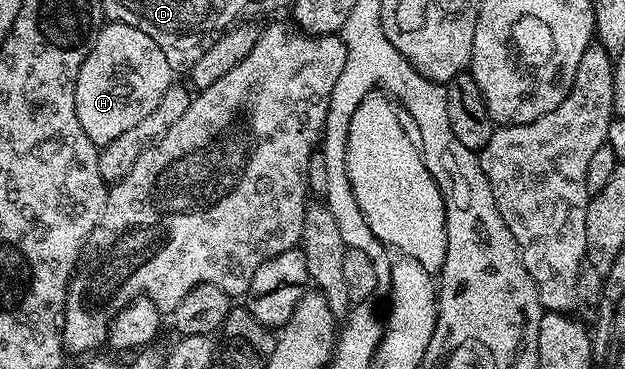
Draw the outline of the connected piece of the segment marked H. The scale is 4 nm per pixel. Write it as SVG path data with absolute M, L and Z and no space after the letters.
M104 23L75 83L75 109L81 130L96 146L113 142L157 107L172 82L169 58L161 54L161 46L149 34L128 24Z

